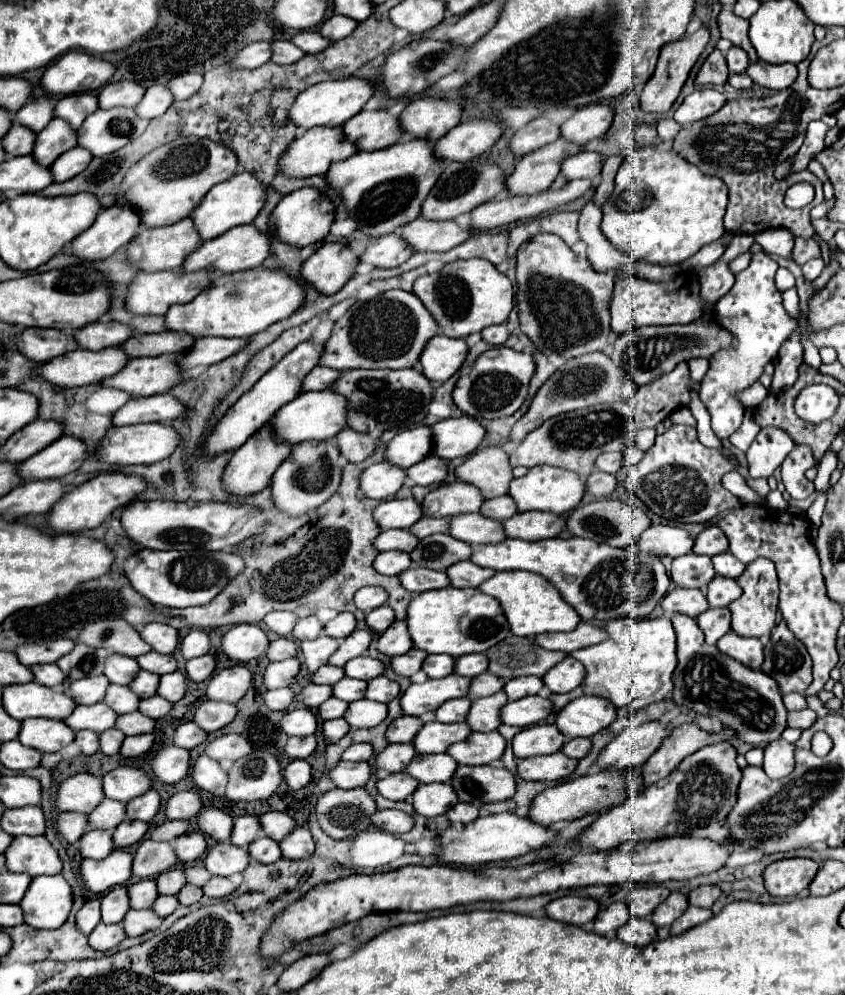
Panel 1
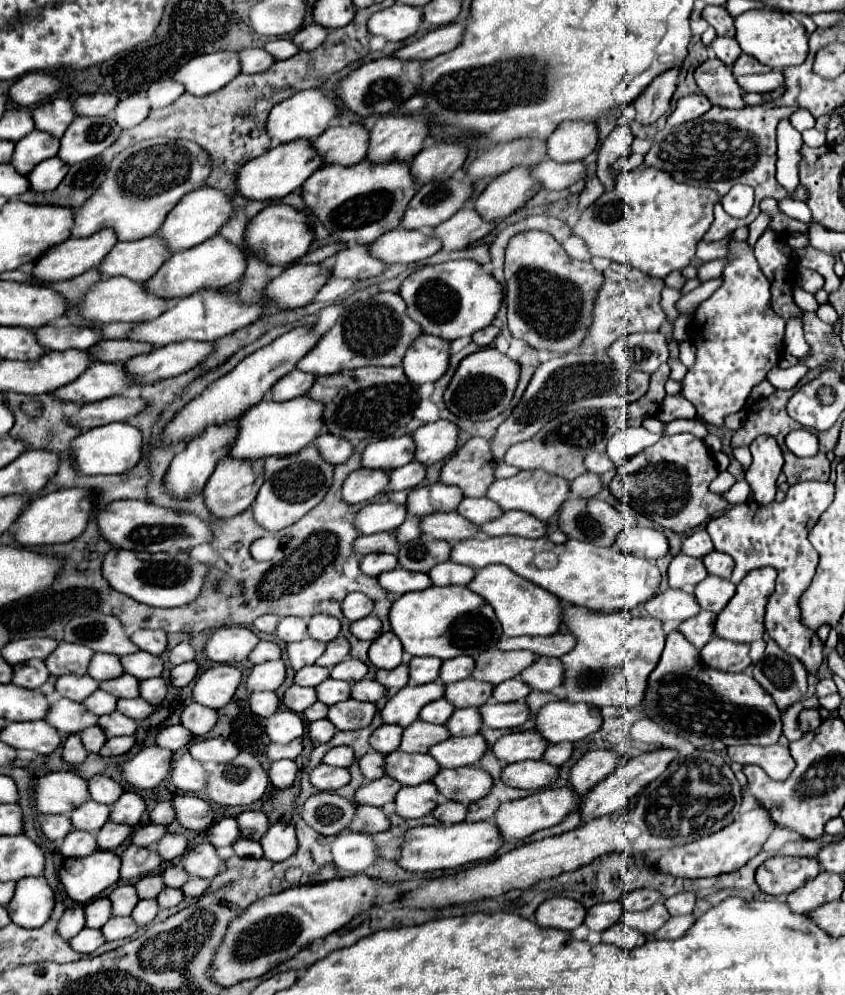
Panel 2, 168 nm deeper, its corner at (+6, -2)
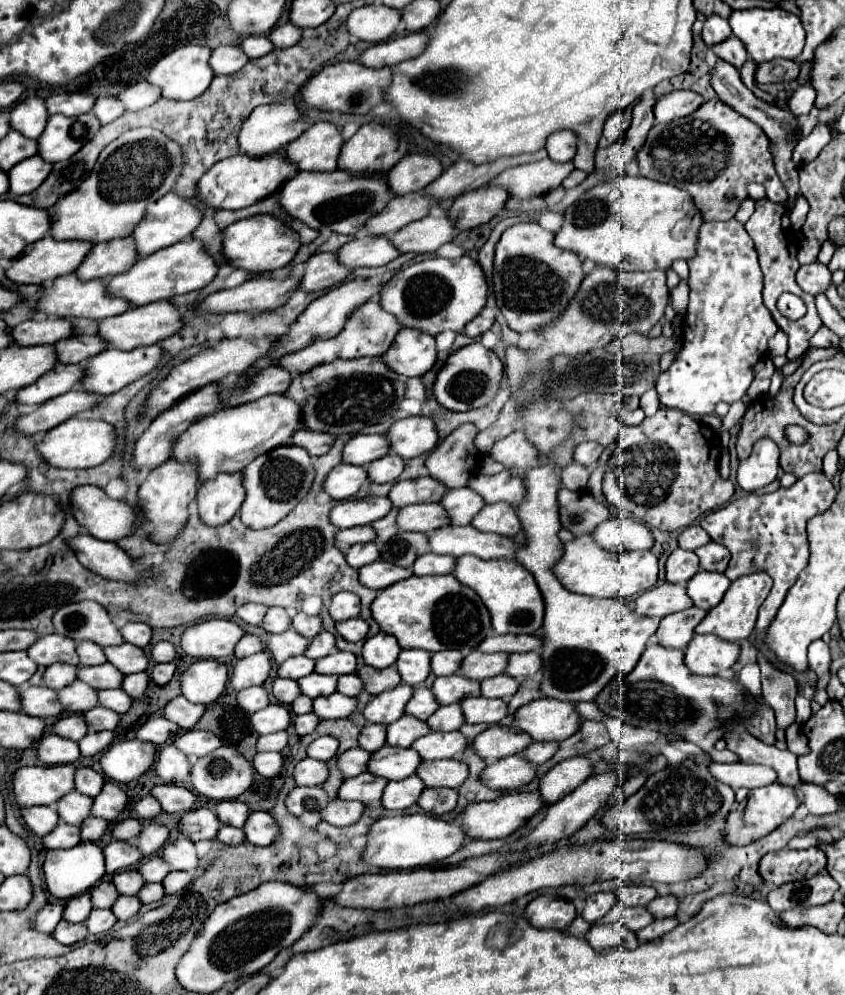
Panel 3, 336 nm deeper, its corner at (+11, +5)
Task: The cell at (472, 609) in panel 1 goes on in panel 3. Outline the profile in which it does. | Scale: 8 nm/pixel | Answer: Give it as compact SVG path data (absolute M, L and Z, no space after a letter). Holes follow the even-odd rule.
M412 575L382 589L370 609L380 631L394 635L402 649L426 649L430 653L462 647L474 649L492 629L490 613L480 597L454 575Z

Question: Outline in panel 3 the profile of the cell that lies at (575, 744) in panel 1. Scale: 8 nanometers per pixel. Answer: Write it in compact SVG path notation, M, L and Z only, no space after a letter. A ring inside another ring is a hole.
M530 743L526 749L524 749L524 759L530 761L530 763L546 763L558 749L558 743Z

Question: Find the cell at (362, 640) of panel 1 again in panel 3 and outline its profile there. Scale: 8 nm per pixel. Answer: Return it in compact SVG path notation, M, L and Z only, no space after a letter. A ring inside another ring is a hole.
M320 631L318 637L314 637L314 639L310 641L310 645L308 645L308 649L306 649L304 655L316 661L316 659L322 659L322 657L334 653L334 651L336 651L334 635L328 633L328 631Z

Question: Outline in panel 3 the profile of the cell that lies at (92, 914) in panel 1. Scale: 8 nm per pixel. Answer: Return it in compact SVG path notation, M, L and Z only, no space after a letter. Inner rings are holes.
M58 903L44 905L34 915L34 929L38 929L40 933L52 933L54 925L58 925L58 921L62 921L62 911L64 911L64 907Z

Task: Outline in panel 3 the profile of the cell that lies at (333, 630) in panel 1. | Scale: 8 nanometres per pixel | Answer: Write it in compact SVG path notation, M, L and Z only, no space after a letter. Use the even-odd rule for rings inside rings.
M298 611L292 617L292 627L300 635L304 635L306 639L312 639L312 637L316 637L322 631L322 619L320 617L310 617L310 615L304 615L302 611Z

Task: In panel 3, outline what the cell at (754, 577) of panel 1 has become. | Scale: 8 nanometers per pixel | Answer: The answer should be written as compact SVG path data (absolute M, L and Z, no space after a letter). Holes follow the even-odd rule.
M752 573L752 575L736 579L730 585L730 589L726 591L726 597L714 609L708 611L708 615L700 621L698 629L694 629L694 633L698 633L698 635L716 635L716 637L726 639L726 641L746 639L754 631L758 609L764 603L764 599L768 597L770 589L772 589L772 579L766 573Z

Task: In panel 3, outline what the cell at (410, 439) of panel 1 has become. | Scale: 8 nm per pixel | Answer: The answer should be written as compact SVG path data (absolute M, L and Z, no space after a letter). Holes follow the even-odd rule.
M352 435L344 449L342 449L342 461L350 465L368 465L374 459L380 459L388 455L390 445L384 435Z

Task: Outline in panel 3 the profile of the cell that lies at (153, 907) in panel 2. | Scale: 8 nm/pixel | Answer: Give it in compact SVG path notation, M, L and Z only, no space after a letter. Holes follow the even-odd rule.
M122 895L122 897L118 897L118 899L116 899L116 903L112 905L112 913L114 913L118 919L126 921L126 919L130 919L130 917L134 917L134 915L138 913L140 905L142 905L142 903L140 903L140 899L138 899L138 897Z

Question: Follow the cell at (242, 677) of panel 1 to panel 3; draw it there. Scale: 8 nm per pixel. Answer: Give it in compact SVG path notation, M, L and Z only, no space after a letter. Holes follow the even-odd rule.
M202 659L192 663L180 679L182 695L192 703L210 705L224 691L228 679L228 669L216 659Z

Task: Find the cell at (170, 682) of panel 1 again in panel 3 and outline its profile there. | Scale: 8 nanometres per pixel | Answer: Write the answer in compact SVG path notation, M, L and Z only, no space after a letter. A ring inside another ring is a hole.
M132 673L132 675L124 675L124 679L122 679L122 689L132 699L142 697L146 687L148 687L148 675L146 673Z

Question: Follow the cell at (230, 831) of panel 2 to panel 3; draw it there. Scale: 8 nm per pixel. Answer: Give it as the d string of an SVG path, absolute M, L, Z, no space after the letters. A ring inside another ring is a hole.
M200 807L200 809L190 809L182 815L178 831L184 833L190 841L200 841L200 839L214 839L220 829L220 821L214 811Z

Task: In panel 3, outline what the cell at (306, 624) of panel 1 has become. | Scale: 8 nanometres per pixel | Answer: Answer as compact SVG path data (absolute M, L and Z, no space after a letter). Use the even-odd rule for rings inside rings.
M268 607L266 617L262 621L262 629L266 633L282 633L290 627L290 617L282 607Z

